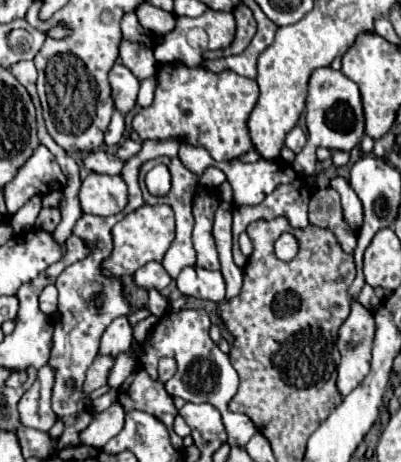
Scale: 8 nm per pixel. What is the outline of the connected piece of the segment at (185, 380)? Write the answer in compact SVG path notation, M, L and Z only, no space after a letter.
M180 310L178 314L166 314L160 318L158 326L154 328L150 340L142 346L144 356L142 356L142 366L144 370L152 376L158 378L158 360L162 356L170 356L176 360L178 370L176 374L164 384L166 392L170 396L180 396L186 402L208 402L216 406L222 414L222 422L228 434L228 444L230 446L246 446L246 442L258 432L252 420L246 414L232 414L228 410L230 398L238 390L238 374L230 364L230 356L224 354L218 344L212 342L208 336L210 328L210 316L204 310Z

